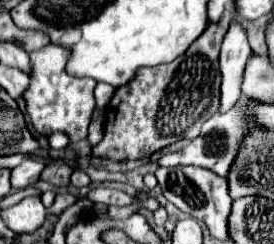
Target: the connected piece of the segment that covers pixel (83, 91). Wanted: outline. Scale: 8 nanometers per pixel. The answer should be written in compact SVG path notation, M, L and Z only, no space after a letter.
M48 44L40 50L30 54L32 70L30 70L30 84L24 90L22 98L26 102L26 112L30 122L38 134L50 136L52 132L68 134L70 142L84 140L88 134L90 116L96 108L94 104L94 86L96 80L92 78L76 78L66 72L66 62L70 58L70 50L58 44Z

